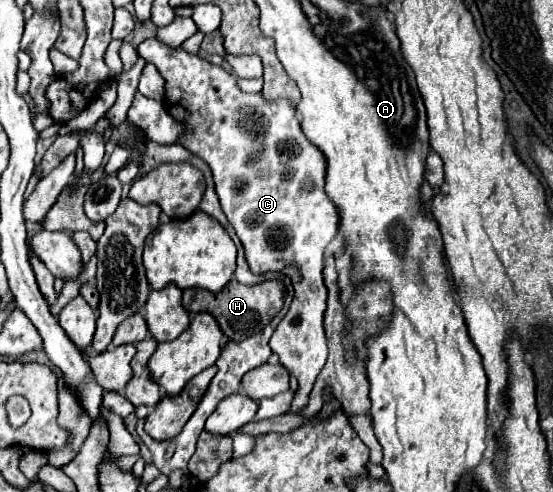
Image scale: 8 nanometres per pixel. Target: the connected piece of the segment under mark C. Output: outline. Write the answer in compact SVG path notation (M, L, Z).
M156 37L143 41L137 47L137 52L145 62L155 64L155 68L163 76L165 80L163 104L167 112L171 112L171 116L187 128L187 132L179 138L177 144L185 146L191 154L203 158L209 164L221 208L245 248L251 272L256 275L276 272L282 269L283 263L285 266L283 272L288 269L293 276L295 298L289 306L289 312L285 314L275 334L271 336L269 346L279 356L279 362L299 380L299 390L289 408L291 414L297 414L307 406L313 382L317 374L323 370L327 360L327 340L323 330L327 288L323 284L323 260L327 246L331 244L331 240L339 230L341 216L337 206L325 192L325 172L327 172L325 156L317 146L313 146L305 138L291 100L267 102L261 96L261 92L257 94L243 92L237 86L237 76L233 72L217 64L211 64L199 54L189 54L181 46L169 48Z

